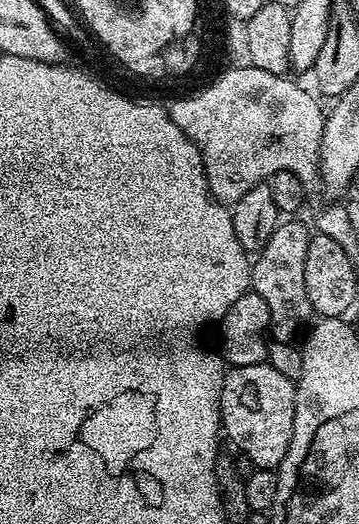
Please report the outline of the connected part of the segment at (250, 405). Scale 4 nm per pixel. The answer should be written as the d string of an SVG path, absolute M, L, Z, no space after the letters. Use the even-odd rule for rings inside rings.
M267 363L259 365L252 365L251 367L239 367L238 365L232 366L226 372L223 379L223 387L221 388L221 427L224 436L229 436L229 441L234 445L234 450L237 453L247 455L247 459L251 459L251 463L255 463L258 469L272 469L276 470L277 466L281 464L281 461L287 455L287 447L291 447L291 435L293 434L293 428L295 427L295 403L297 402L297 387L291 380L287 379L287 375L282 375L280 371L275 371L275 367L271 367Z

